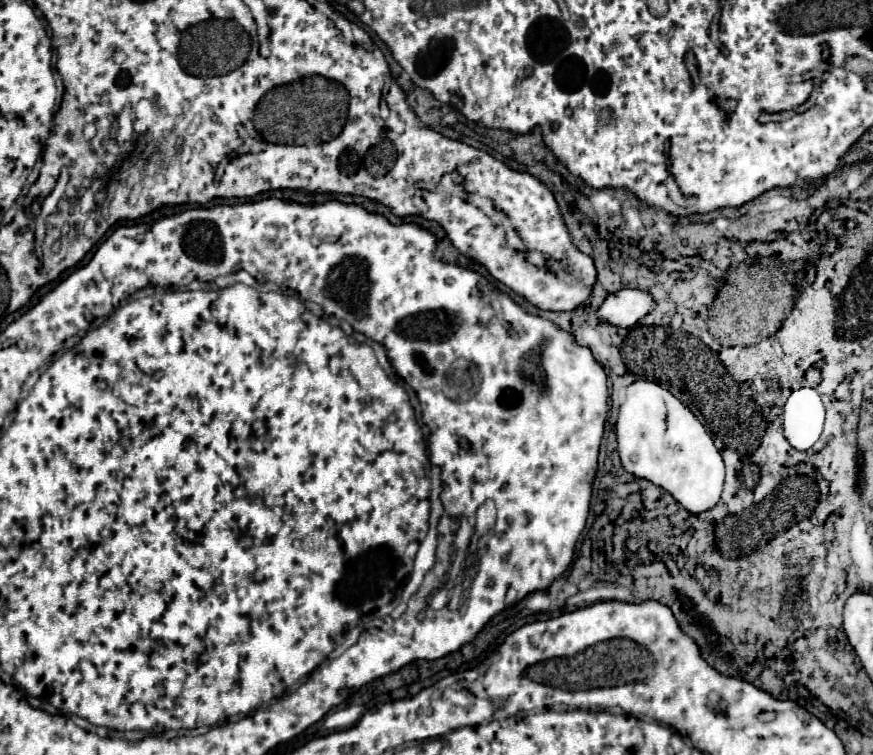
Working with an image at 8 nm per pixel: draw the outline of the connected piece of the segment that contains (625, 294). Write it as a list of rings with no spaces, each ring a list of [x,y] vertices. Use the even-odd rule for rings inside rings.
[[[620,289],[606,297],[606,301],[598,307],[598,317],[604,323],[634,327],[640,319],[644,319],[656,307],[654,297],[648,291],[640,289]]]

